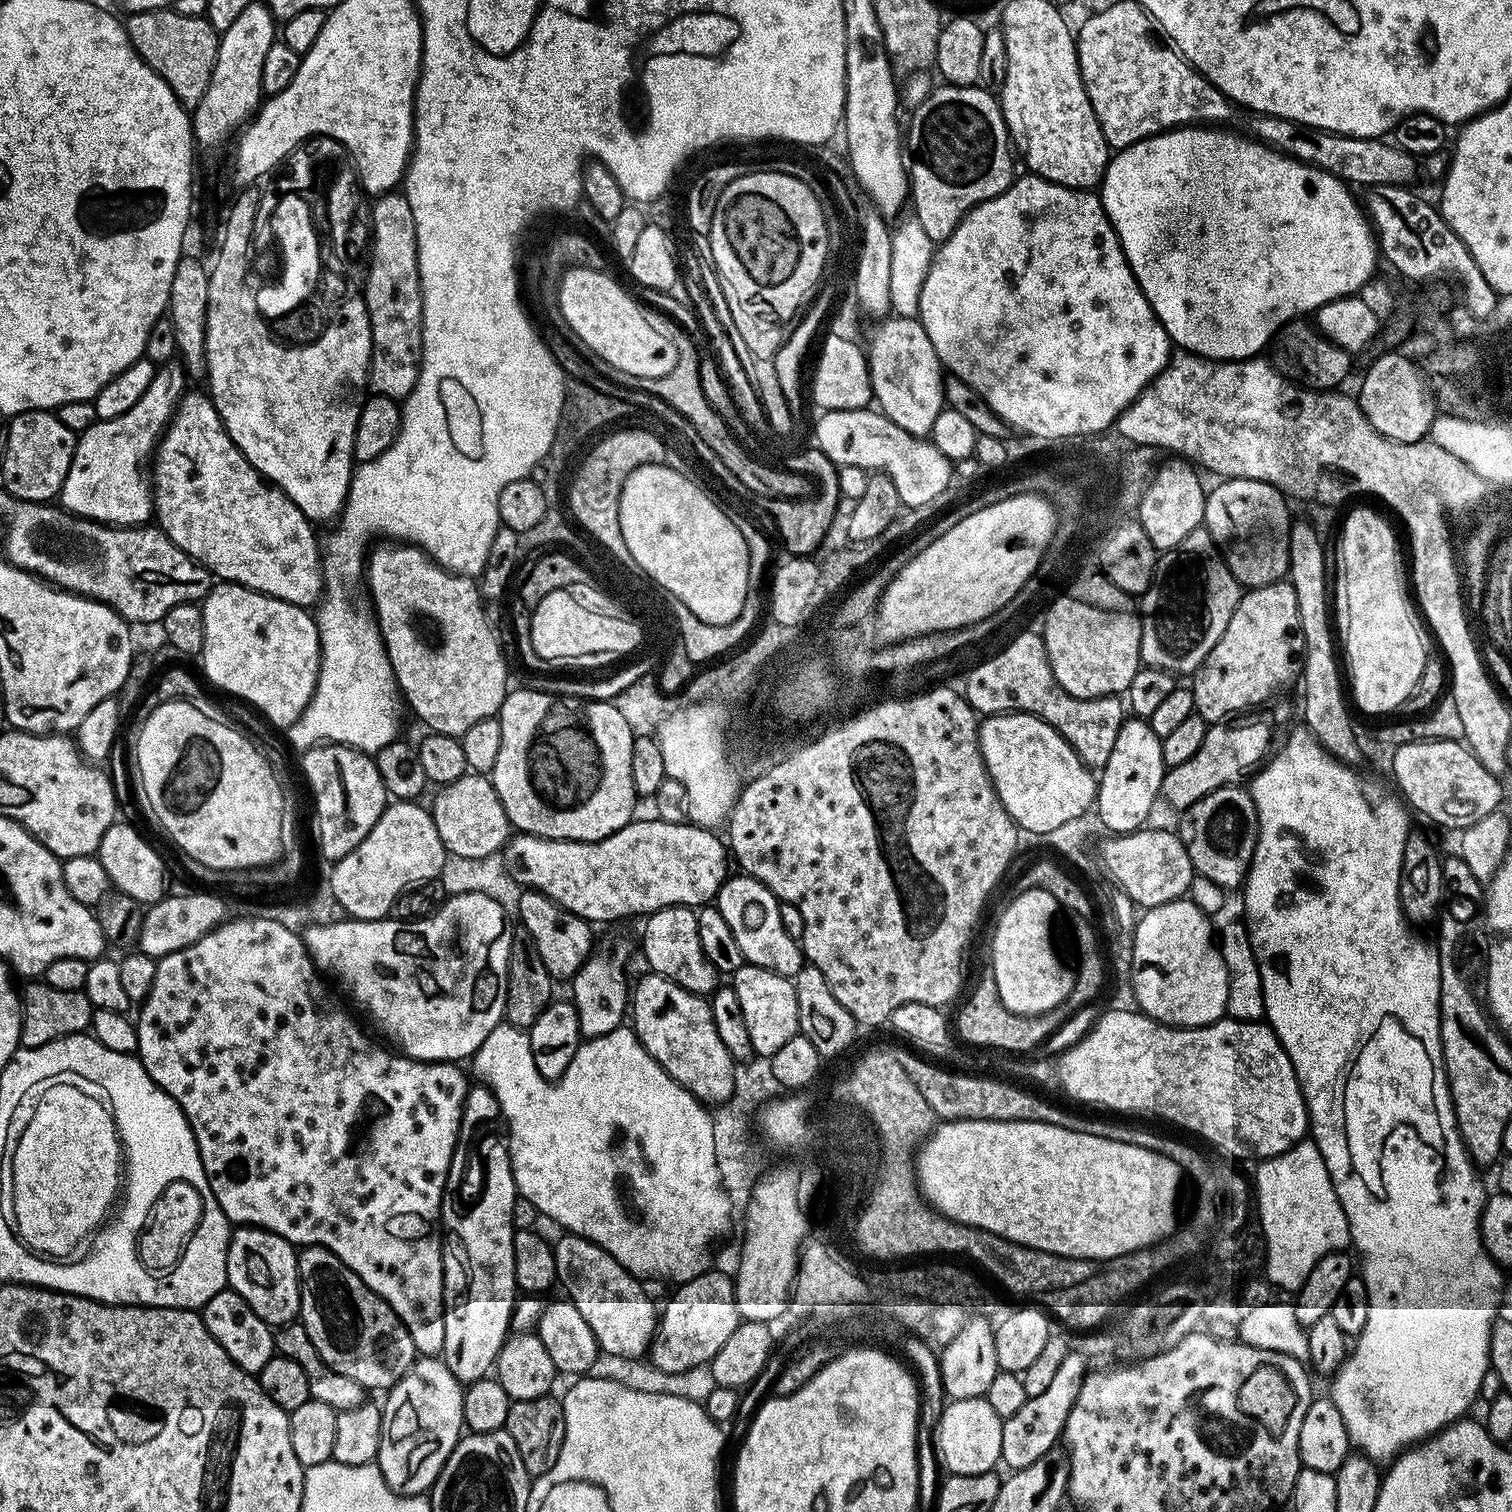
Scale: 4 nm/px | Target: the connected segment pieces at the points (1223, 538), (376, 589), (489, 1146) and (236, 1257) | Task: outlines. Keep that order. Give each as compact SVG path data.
M1225 479L1217 484L1204 502L1203 527L1218 542L1234 578L1248 590L1283 581L1288 576L1290 525L1289 501L1284 493L1257 480Z
M403 542L381 544L384 544L381 548L373 547L367 553L366 588L372 591L370 604L374 609L376 625L380 627L390 666L396 675L397 689L402 693L407 707L409 704L416 711L425 729L458 738L470 730L474 722L496 716L510 691L508 668L504 665L500 644L488 625L477 581L447 572L427 556L423 548Z
M469 1087L468 1096L464 1099L464 1109L462 1110L462 1118L460 1119L460 1133L456 1139L456 1149L450 1162L450 1170L448 1171L446 1186L444 1187L444 1197L442 1198L442 1206L440 1207L442 1247L444 1249L444 1325L446 1326L446 1338L444 1339L442 1359L444 1365L450 1370L450 1374L454 1374L454 1378L461 1386L473 1384L475 1380L485 1379L493 1371L498 1354L502 1350L505 1340L510 1335L512 1311L518 1299L518 1289L516 1287L516 1279L514 1278L514 1242L512 1241L514 1235L512 1211L514 1210L514 1202L518 1193L516 1183L514 1182L514 1174L512 1173L512 1157L509 1153L507 1143L501 1137L499 1140L498 1137L491 1136L488 1133L488 1127L495 1120L498 1120L500 1116L500 1107L494 1098L494 1094L489 1092L487 1087L479 1087Z
M240 1226L233 1231L230 1250L226 1254L226 1274L228 1288L237 1292L243 1300L270 1326L291 1324L300 1315L300 1275L298 1274L297 1249L286 1238L274 1234L265 1228Z

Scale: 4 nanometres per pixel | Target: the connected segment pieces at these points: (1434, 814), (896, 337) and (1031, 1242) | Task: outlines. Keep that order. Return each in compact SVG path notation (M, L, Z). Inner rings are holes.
M1415 740L1395 745L1393 752L1396 753L1392 756L1392 776L1400 787L1399 795L1413 813L1421 812L1444 828L1463 830L1501 807L1500 799L1504 796L1501 777L1486 770L1471 748L1461 741Z
M893 315L891 318L881 319L879 324L880 329L873 334L872 341L866 344L868 373L872 379L872 395L875 403L879 411L902 430L906 430L912 436L927 437L934 426L934 418L938 418L938 414L946 406L944 399L946 372L934 350L934 342L930 342L926 330L916 318Z
M950 1120L937 1123L934 1131L915 1153L914 1175L918 1181L921 1197L927 1200L940 1215L949 1216L954 1222L971 1228L981 1228L990 1234L998 1234L1015 1244L1093 1262L1112 1262L1117 1258L1128 1258L1169 1239L1173 1235L1172 1227L1176 1224L1176 1191L1180 1188L1180 1176L1182 1180L1182 1170L1173 1160L1149 1148L1118 1142L1110 1138L1098 1138L1094 1134L1066 1130L1057 1124L1006 1122L1005 1120Z

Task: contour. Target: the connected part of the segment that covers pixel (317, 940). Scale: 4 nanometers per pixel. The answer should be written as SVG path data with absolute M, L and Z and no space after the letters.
M484 891L458 893L449 895L430 916L420 920L358 920L355 918L336 918L328 924L312 924L303 929L302 939L312 963L321 973L333 976L362 1007L368 1011L368 1016L397 1044L403 1055L411 1060L431 1060L433 1062L464 1062L467 1058L475 1057L476 1052L486 1042L486 1034L494 1030L504 1020L504 1007L506 1006L506 978L508 977L508 955L513 933L508 932L510 920L504 915L504 910L491 896Z

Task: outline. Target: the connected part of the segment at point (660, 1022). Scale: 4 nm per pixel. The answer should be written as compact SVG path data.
M647 974L641 978L630 992L630 1027L642 1046L655 1060L662 1070L670 1074L697 1100L708 1106L719 1106L727 1103L734 1090L734 1061L722 1046L722 1038L718 1038L718 1030L712 1021L712 1005L703 996L696 996L690 990L675 984L665 976Z

